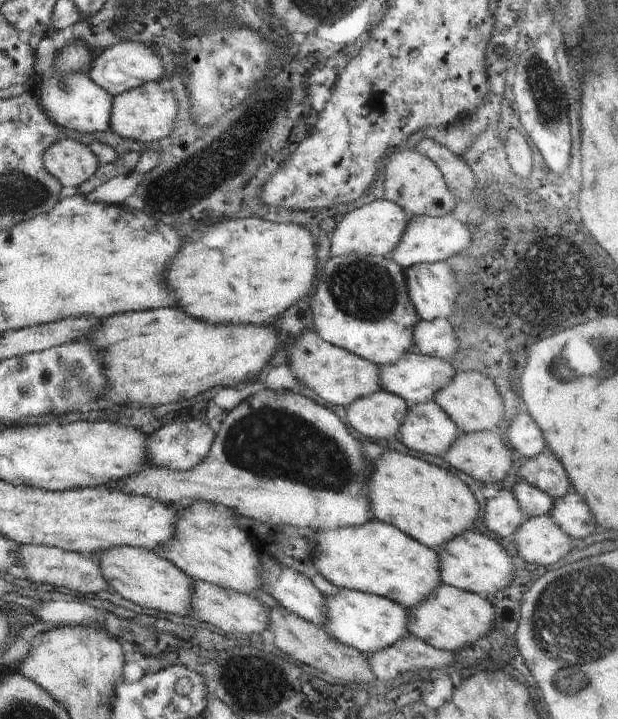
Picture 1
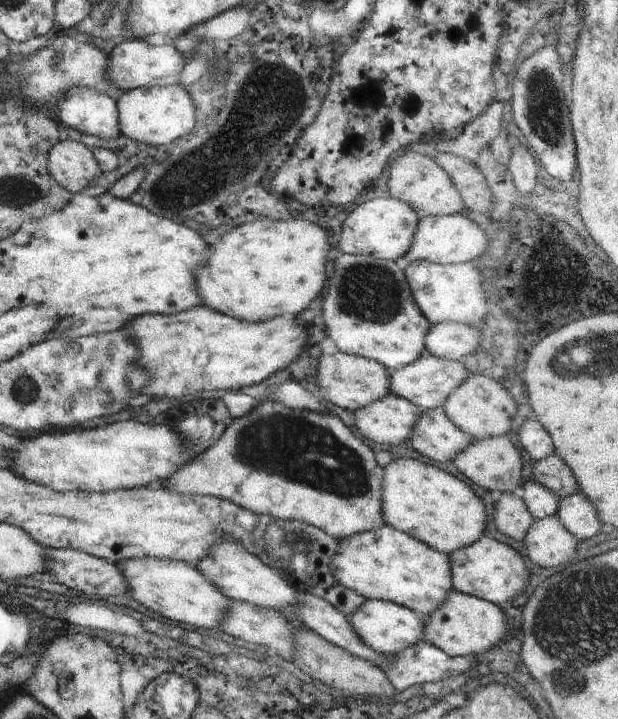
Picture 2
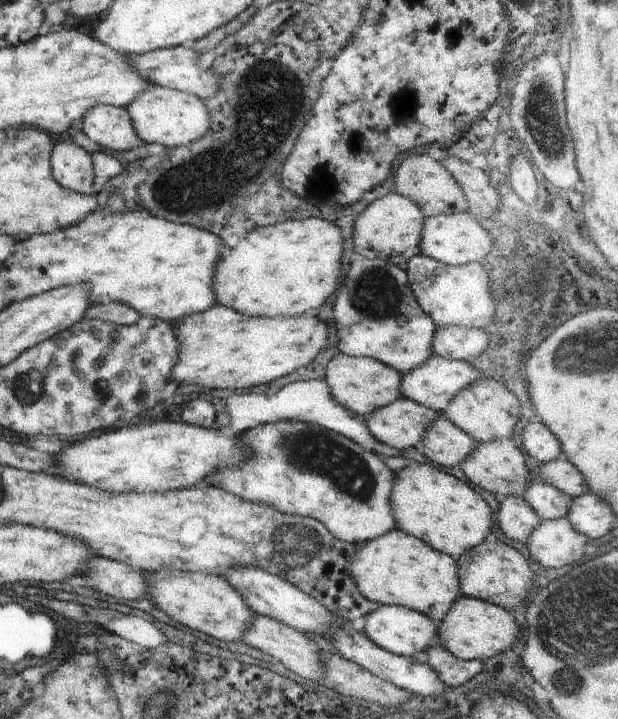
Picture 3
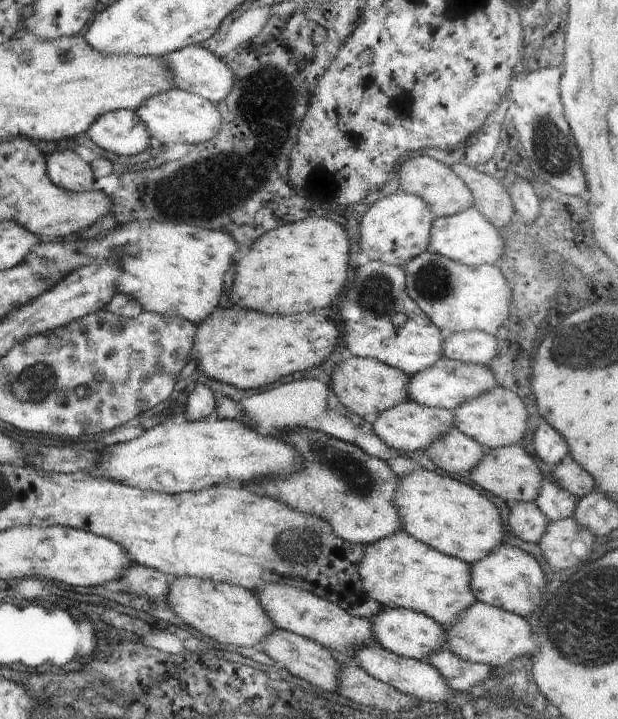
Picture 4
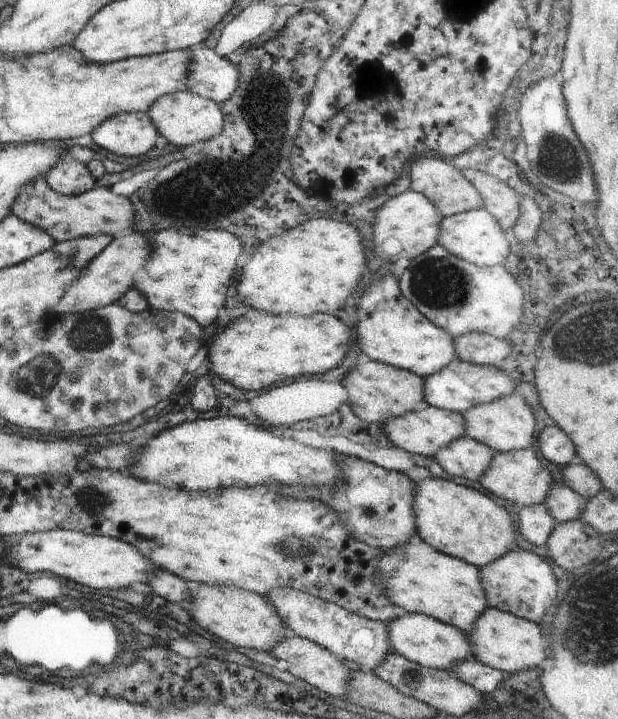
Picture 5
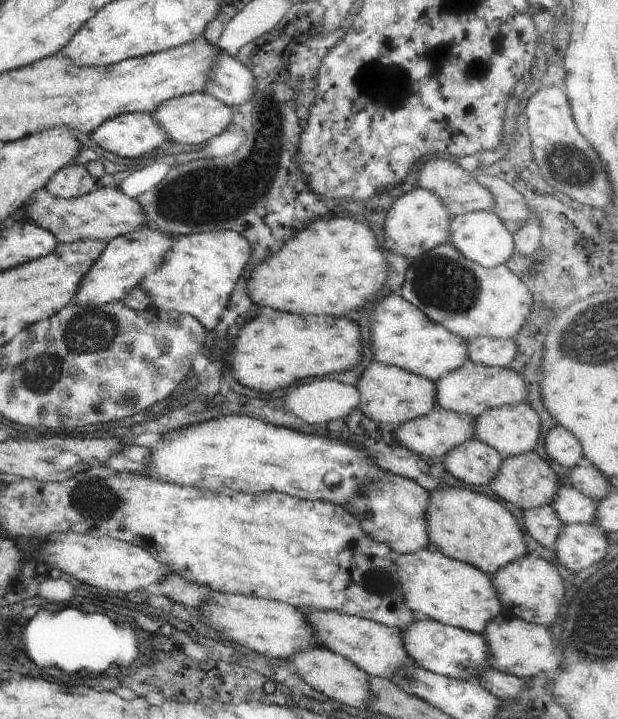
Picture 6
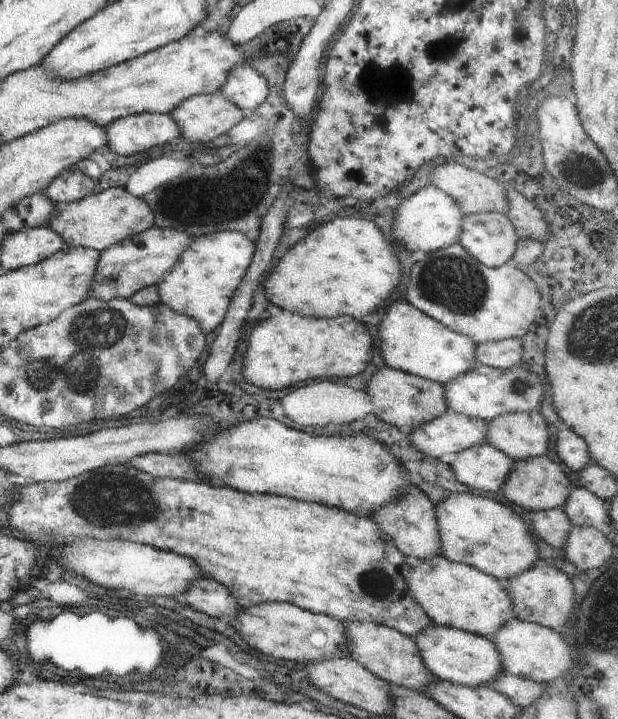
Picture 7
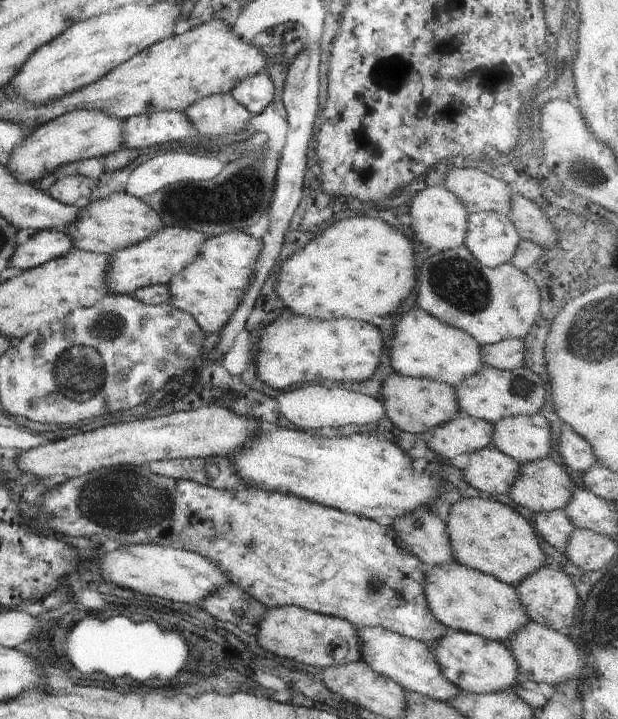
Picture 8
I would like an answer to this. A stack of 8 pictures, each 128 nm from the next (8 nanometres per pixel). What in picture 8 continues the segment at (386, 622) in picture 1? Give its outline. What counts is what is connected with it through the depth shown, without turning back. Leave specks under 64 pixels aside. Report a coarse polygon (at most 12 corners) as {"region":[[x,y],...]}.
{"region":[[451,630],[430,645],[442,676],[468,693],[513,689],[506,643]]}

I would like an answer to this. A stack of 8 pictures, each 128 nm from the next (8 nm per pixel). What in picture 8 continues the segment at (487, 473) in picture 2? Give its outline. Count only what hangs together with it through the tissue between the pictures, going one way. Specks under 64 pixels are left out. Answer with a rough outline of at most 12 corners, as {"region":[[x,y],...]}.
{"region":[[546,457],[521,465],[508,496],[533,515],[564,510],[578,486]]}

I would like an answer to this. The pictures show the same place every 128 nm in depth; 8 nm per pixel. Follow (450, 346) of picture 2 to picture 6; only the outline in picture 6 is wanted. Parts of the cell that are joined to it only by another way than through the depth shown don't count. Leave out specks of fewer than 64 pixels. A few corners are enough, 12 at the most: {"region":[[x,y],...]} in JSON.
{"region":[[479,336],[467,358],[487,367],[510,367],[515,339]]}

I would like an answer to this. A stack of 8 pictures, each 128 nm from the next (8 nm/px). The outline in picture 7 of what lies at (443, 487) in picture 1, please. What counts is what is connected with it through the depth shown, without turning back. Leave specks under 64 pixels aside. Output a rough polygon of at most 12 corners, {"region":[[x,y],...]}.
{"region":[[470,492],[435,506],[441,555],[497,580],[539,559],[506,504]]}

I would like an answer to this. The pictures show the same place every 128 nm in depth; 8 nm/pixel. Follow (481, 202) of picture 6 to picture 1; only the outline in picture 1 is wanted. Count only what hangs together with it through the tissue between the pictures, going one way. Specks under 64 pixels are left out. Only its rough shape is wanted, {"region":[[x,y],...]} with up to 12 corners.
{"region":[[416,150],[390,152],[385,198],[406,214],[458,209],[440,169]]}

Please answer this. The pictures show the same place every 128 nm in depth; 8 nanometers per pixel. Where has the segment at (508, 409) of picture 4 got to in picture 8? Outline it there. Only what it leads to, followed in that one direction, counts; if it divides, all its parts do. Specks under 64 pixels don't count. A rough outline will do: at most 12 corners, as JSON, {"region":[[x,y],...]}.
{"region":[[536,413],[500,419],[492,446],[520,465],[552,453],[550,424]]}

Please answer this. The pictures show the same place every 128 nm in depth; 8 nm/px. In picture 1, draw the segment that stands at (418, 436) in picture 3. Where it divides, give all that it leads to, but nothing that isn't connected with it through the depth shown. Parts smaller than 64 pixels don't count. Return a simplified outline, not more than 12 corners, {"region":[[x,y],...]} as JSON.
{"region":[[380,388],[345,410],[373,441],[396,436],[408,407]]}

